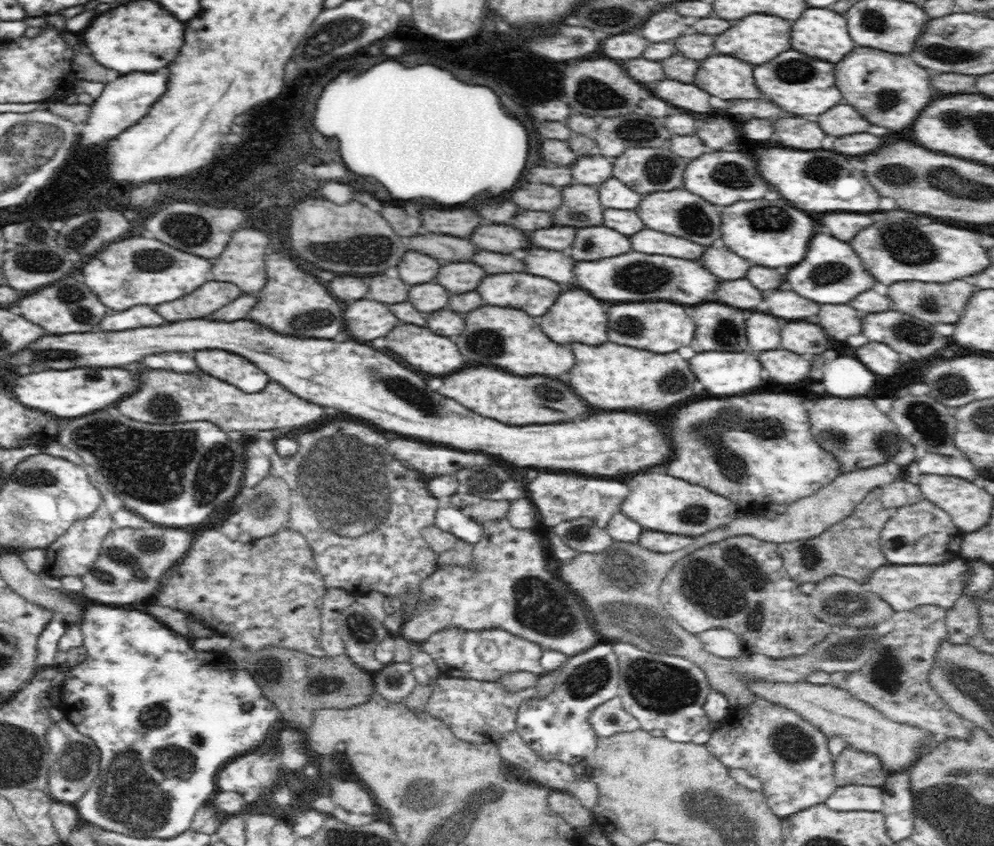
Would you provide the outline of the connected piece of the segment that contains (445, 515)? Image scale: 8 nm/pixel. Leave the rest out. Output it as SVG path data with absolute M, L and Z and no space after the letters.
M456 507L437 508L435 514L435 525L450 532L458 539L476 544L481 537L481 525L468 518Z

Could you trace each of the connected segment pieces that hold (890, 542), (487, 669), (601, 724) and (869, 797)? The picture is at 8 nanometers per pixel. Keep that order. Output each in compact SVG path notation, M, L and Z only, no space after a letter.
M922 499L916 504L902 506L902 508L896 508L893 511L892 518L888 520L888 524L884 525L884 530L880 534L880 548L890 565L940 564L958 556L956 548L961 543L963 533L956 528L951 516L944 509Z
M448 628L430 636L422 649L435 660L439 672L446 677L494 682L512 672L532 672L539 676L544 672L540 665L543 648L539 644L500 629L468 632Z
M618 696L596 705L587 714L587 724L598 739L608 739L622 732L639 729L639 722L624 711Z
M850 784L837 787L825 805L835 812L881 812L884 809L884 792L881 787Z

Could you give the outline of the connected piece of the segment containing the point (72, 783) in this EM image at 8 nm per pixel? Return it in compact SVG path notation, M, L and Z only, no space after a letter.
M67 719L58 724L50 723L45 738L50 747L47 794L50 795L53 802L75 806L90 790L93 780L98 776L100 752L93 740L81 735Z

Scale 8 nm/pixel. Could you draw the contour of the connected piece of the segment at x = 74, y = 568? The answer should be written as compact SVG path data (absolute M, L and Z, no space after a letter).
M103 501L94 514L72 524L62 536L56 539L56 542L49 544L45 548L46 560L41 573L55 579L57 583L64 576L82 578L84 574L87 574L94 567L96 560L99 560L102 555L104 538L107 538L110 531L114 529L113 526L114 522L110 518L110 511Z

